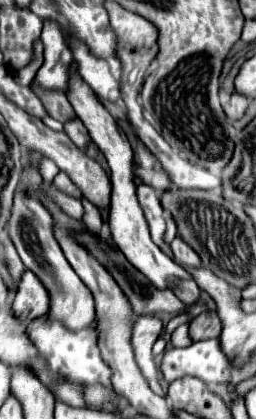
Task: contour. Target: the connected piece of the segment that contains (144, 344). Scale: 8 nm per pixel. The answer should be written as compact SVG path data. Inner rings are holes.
M142 315L136 317L134 327L132 327L132 345L134 345L134 353L136 353L136 363L140 367L140 371L144 373L144 377L148 379L150 387L154 393L162 393L160 385L158 385L158 367L154 363L154 355L152 355L152 345L158 339L158 335L162 333L162 321L150 315Z

